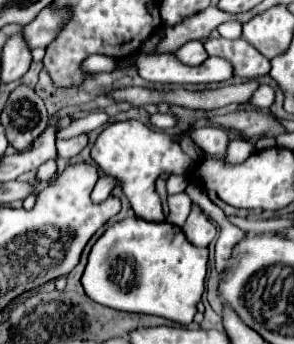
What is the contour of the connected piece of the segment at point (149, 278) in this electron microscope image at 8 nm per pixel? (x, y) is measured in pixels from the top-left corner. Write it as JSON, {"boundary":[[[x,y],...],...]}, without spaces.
{"boundary":[[[139,217],[111,225],[93,245],[85,267],[85,293],[99,305],[119,311],[159,315],[189,325],[205,291],[208,248],[191,245],[171,223],[151,223]]]}

